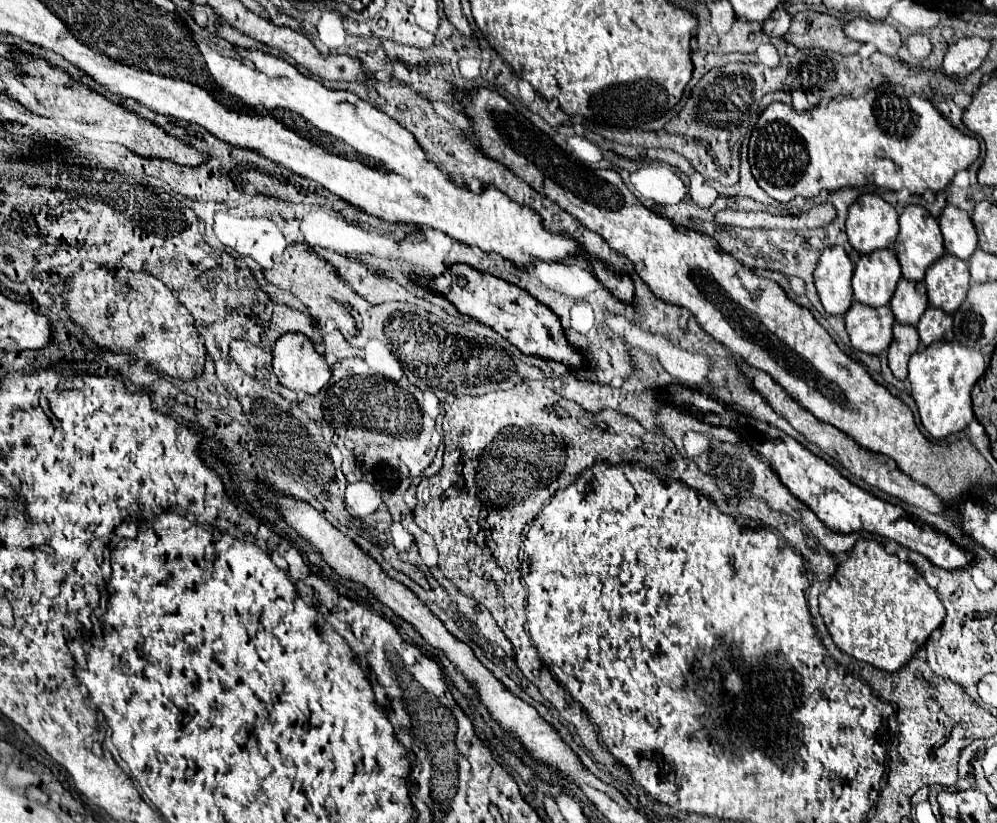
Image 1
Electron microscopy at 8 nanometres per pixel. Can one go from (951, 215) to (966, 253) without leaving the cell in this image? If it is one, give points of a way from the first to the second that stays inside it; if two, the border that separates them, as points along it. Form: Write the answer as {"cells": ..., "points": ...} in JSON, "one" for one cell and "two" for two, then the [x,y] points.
{"cells":"one","points":[[962,221]]}

